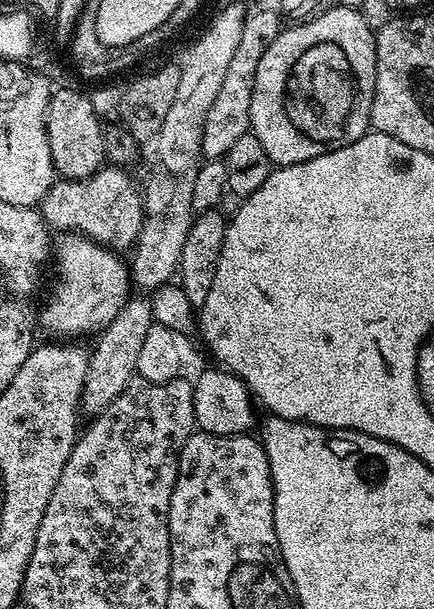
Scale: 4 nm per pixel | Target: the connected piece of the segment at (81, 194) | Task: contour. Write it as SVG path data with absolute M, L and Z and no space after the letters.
M104 166L85 180L56 179L41 205L44 221L52 229L67 227L63 229L90 236L112 250L130 249L143 225L143 206L140 193L131 189L127 172L119 166Z

